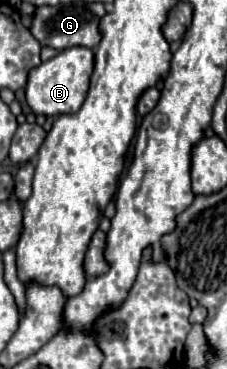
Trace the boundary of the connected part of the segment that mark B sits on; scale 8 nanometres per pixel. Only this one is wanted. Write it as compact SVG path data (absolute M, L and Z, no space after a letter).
M65 48L55 58L41 62L29 72L27 86L25 86L25 100L35 114L45 116L59 116L77 112L87 96L89 78L93 72L93 52L89 48Z

